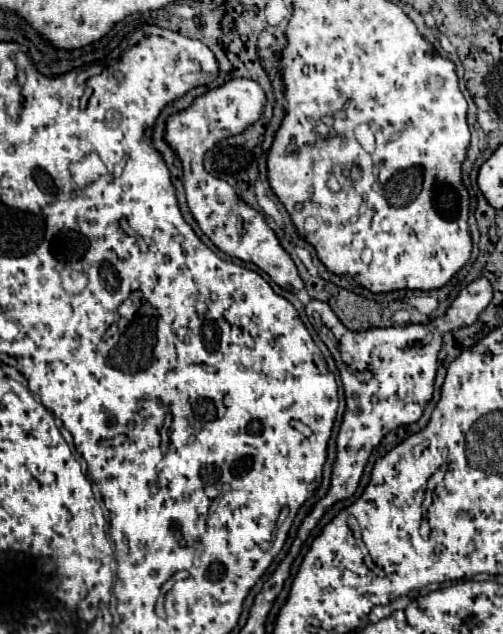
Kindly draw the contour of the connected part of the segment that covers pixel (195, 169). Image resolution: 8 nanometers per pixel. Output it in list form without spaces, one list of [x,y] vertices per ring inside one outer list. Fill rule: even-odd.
[[[231,79],[197,97],[187,109],[173,113],[165,123],[163,139],[183,163],[183,187],[185,187],[187,205],[191,209],[191,215],[199,223],[201,231],[213,241],[213,245],[223,253],[227,253],[229,257],[237,257],[245,263],[257,265],[281,289],[297,293],[303,289],[303,281],[297,273],[297,267],[291,261],[291,257],[283,251],[275,233],[267,227],[261,213],[237,201],[237,193],[229,183],[205,173],[203,169],[205,151],[211,149],[217,141],[229,135],[237,135],[243,129],[247,129],[251,123],[255,123],[263,111],[263,105],[265,105],[265,93],[255,81]]]

